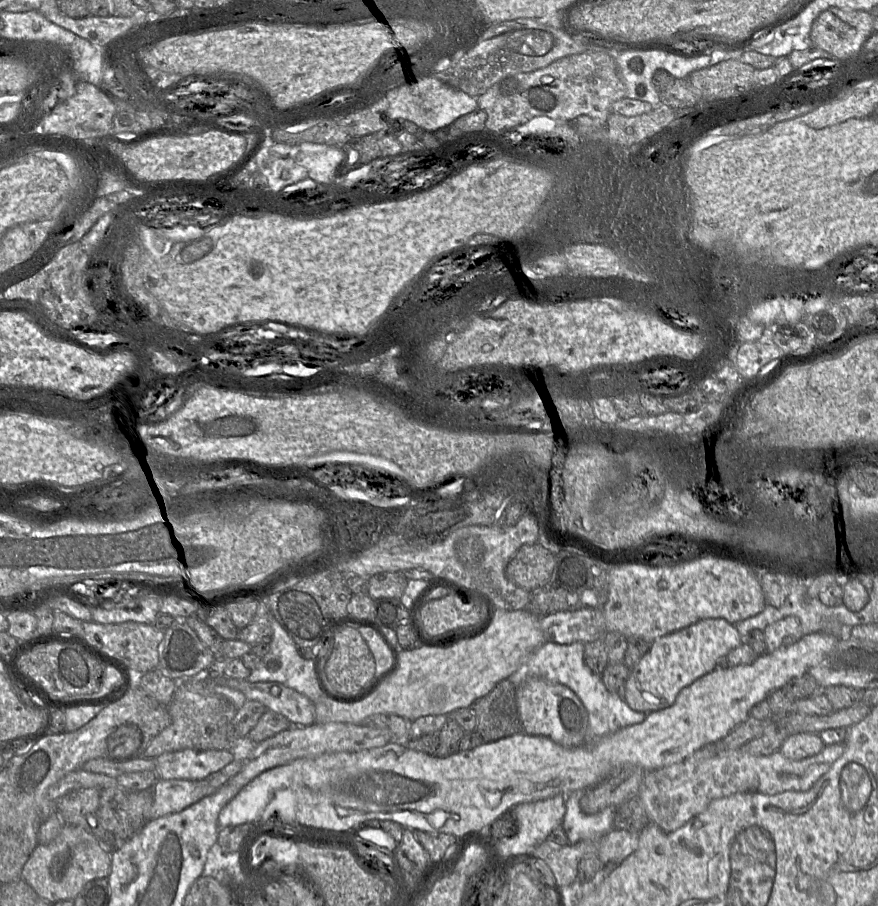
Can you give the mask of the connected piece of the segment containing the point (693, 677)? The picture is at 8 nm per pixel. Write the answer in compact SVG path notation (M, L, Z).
M704 619L657 638L631 669L624 685L624 700L634 711L649 714L670 707L679 692L723 665L725 657L743 643L735 624L725 619Z

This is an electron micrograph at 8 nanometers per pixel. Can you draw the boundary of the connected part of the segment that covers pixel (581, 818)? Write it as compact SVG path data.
M578 789L566 796L566 812L561 827L567 835L569 844L580 841L598 841L614 828L616 807L606 807L592 815L587 815L581 810L580 800L586 790Z

